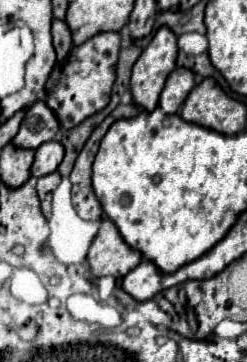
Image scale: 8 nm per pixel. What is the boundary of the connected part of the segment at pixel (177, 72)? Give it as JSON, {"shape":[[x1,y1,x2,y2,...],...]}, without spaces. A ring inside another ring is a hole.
{"shape":[[175,68,169,78,167,84,159,96,159,106,165,114,177,114,187,98,187,94,191,92,191,88,195,86,195,74,189,68]]}

